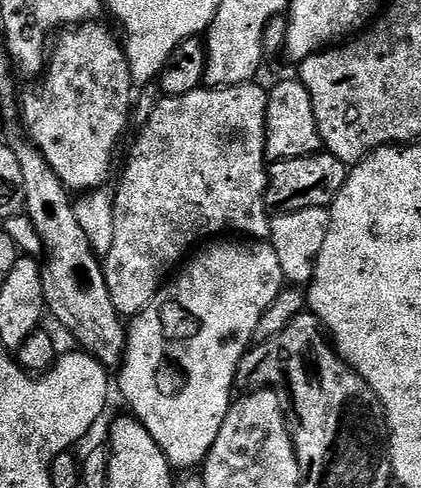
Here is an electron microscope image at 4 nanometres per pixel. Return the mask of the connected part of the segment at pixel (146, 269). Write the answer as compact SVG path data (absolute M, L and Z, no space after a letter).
M258 84L233 85L227 89L203 87L188 95L163 96L149 120L141 126L142 134L135 139L126 170L118 181L118 194L112 197L114 238L112 247L104 254L108 295L112 295L112 307L116 307L123 319L133 319L144 312L153 303L159 289L167 284L171 274L199 243L225 234L222 233L225 229L250 239L269 238L271 214L266 208L266 112L270 94L265 84Z

